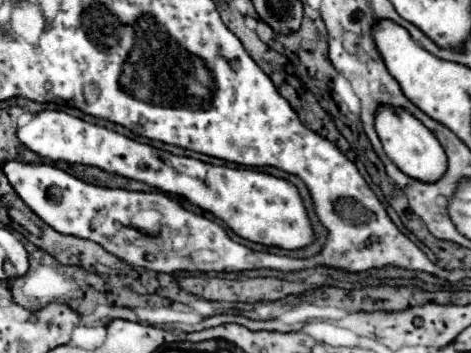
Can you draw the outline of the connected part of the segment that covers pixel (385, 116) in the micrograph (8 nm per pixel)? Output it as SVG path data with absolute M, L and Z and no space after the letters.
M379 107L375 115L375 129L379 133L379 139L383 143L383 149L387 157L409 177L417 181L437 181L441 173L445 173L445 151L441 149L441 143L417 121L411 113L405 113L405 109L391 109L391 107Z

